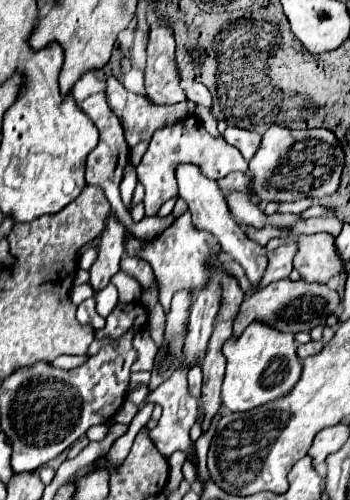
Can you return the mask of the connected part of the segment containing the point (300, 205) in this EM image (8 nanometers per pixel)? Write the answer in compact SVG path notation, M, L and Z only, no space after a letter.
M304 198L304 200L298 200L298 202L286 202L286 204L280 204L278 213L291 213L302 214L306 208L312 206L312 200L310 198Z

